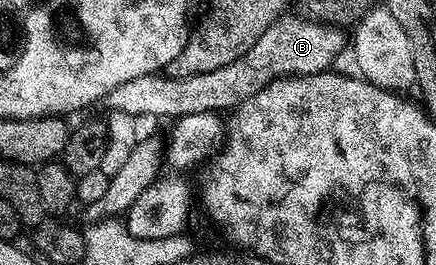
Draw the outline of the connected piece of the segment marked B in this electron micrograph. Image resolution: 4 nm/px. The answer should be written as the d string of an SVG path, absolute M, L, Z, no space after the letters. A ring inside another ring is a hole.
M281 17L274 25L270 25L270 29L266 29L266 33L262 33L262 37L258 37L258 42L246 53L242 53L242 57L238 57L238 61L230 61L230 65L222 65L222 69L214 69L211 73L198 73L194 77L182 77L177 79L176 76L167 73L157 73L154 75L143 75L142 77L133 77L130 81L122 81L122 85L118 85L113 91L107 92L106 104L109 112L122 111L133 117L141 117L140 115L153 115L156 119L168 119L167 121L175 121L182 118L183 115L190 113L206 113L207 111L215 111L217 113L227 112L229 109L235 109L240 106L242 101L246 101L250 97L254 97L254 93L258 93L258 89L262 89L266 85L270 85L275 79L286 79L289 75L316 75L319 71L327 71L333 66L332 62L339 57L340 54L345 54L346 51L346 35L343 35L341 28L336 25L329 25L319 21L313 21L311 18L303 17L304 19L288 19L289 17Z

